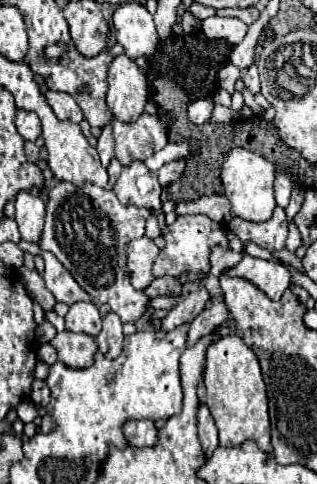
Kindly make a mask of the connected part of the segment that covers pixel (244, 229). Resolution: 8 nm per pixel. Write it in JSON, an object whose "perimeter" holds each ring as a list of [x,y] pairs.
{"perimeter":[[[275,208],[273,216],[265,222],[247,222],[243,218],[233,218],[229,222],[229,228],[239,236],[241,242],[255,242],[257,246],[275,252],[285,246],[287,238],[287,216],[283,208]]]}

